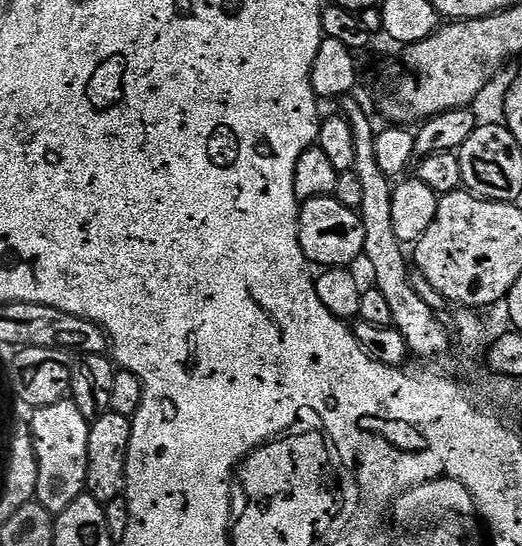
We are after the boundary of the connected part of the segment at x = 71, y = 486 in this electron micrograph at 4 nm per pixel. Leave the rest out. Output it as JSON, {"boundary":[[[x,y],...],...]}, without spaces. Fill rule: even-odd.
{"boundary":[[[70,400],[40,406],[32,414],[35,415],[29,419],[29,425],[39,465],[35,498],[50,514],[58,516],[85,492],[91,423],[81,416],[77,404]]]}

